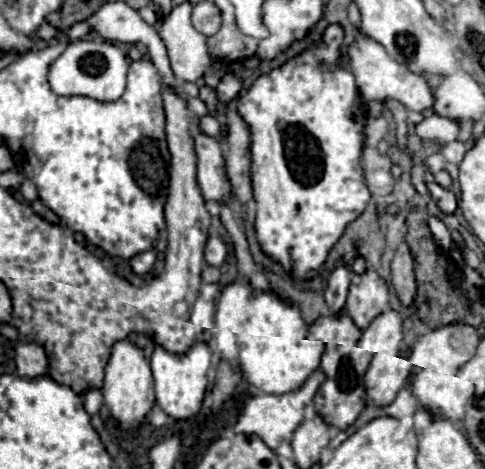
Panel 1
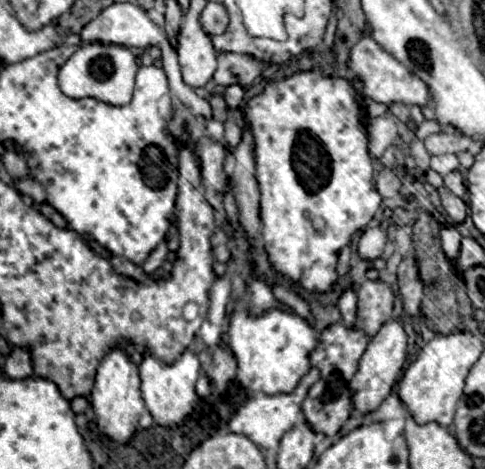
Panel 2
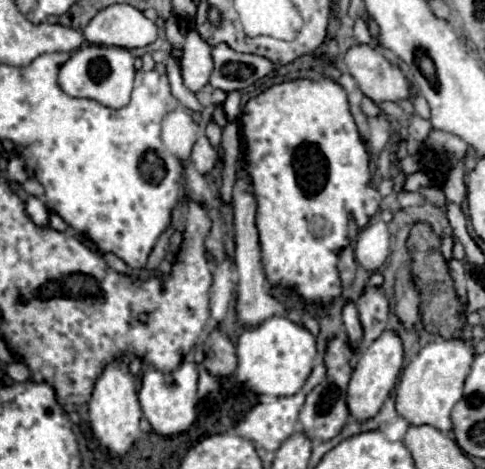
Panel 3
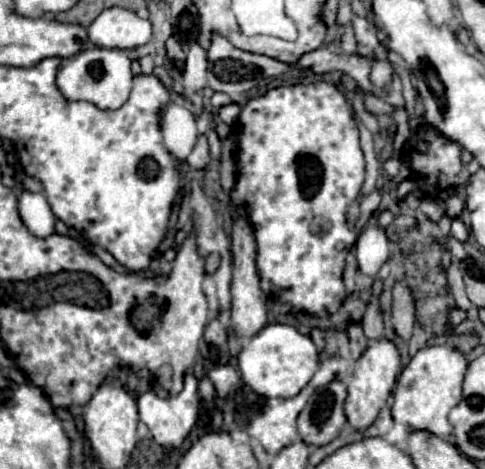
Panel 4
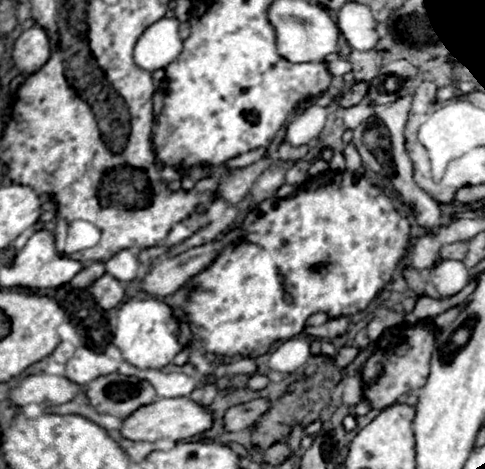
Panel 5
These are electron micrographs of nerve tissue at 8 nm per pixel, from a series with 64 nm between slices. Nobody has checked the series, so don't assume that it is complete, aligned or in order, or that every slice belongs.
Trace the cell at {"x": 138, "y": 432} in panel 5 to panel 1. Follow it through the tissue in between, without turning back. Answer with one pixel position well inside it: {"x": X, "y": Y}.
{"x": 379, "y": 346}

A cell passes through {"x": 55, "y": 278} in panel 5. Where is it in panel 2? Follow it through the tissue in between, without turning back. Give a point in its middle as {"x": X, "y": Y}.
{"x": 169, "y": 390}

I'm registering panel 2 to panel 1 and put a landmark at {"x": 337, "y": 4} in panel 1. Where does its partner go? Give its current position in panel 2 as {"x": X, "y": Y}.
{"x": 347, "y": 6}

